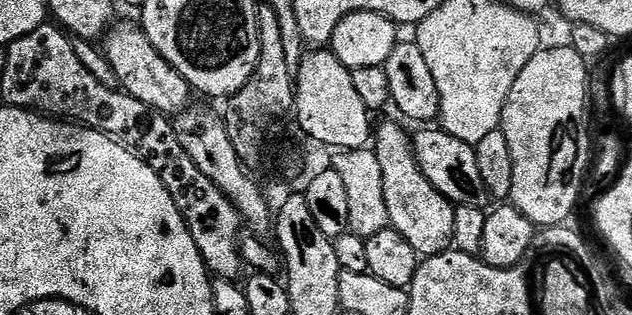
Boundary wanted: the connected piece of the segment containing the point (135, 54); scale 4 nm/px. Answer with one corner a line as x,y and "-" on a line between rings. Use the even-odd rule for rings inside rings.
116,22
106,32
107,49
105,56
109,65
113,67
116,77
119,78
119,87
128,93
132,99
145,101
154,111
159,111
163,117
174,117
185,110
192,102
193,89
177,72
172,69
153,49
147,35
138,26
131,23

